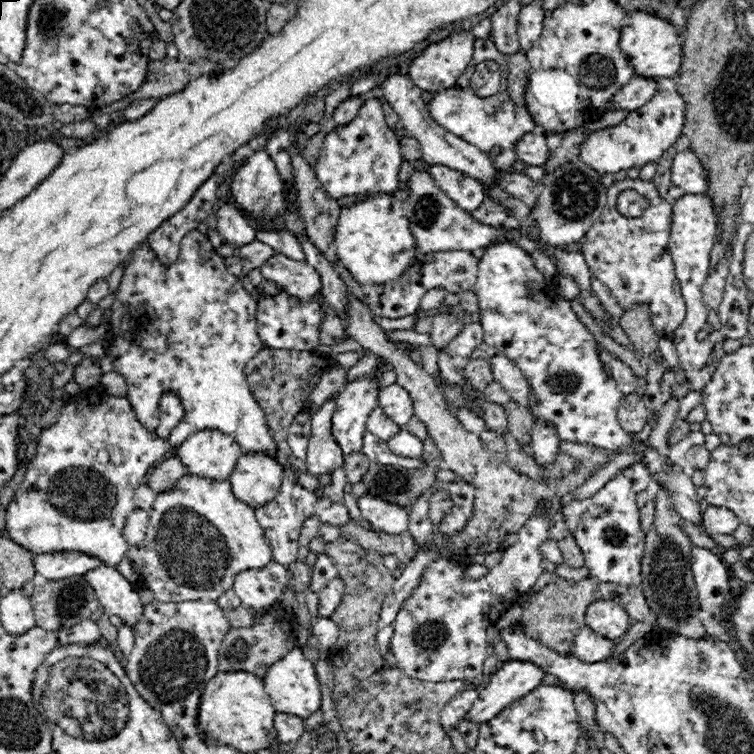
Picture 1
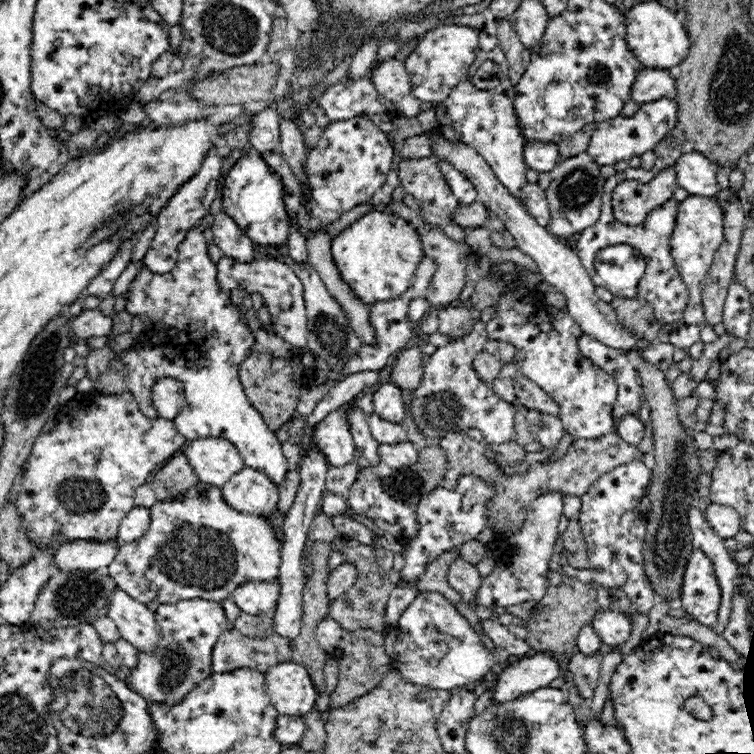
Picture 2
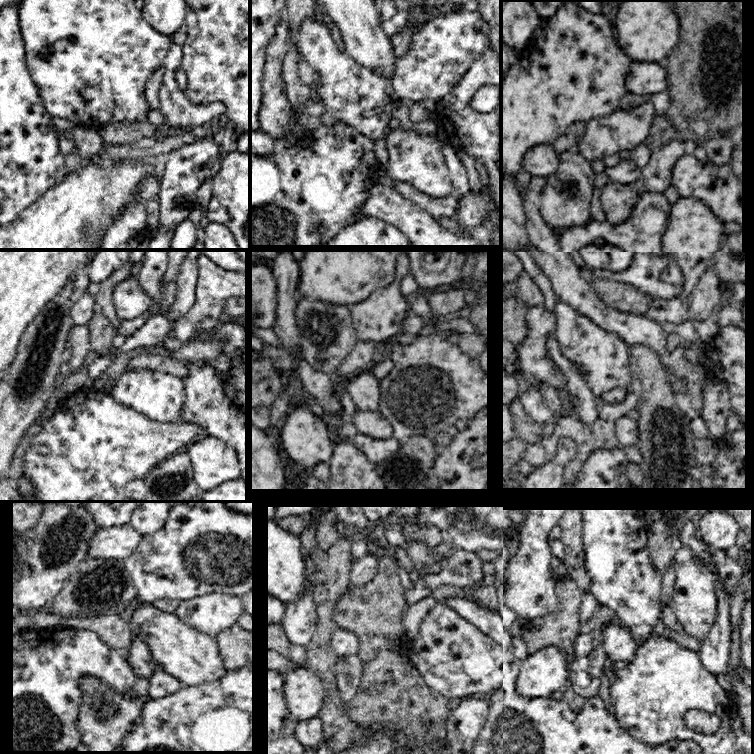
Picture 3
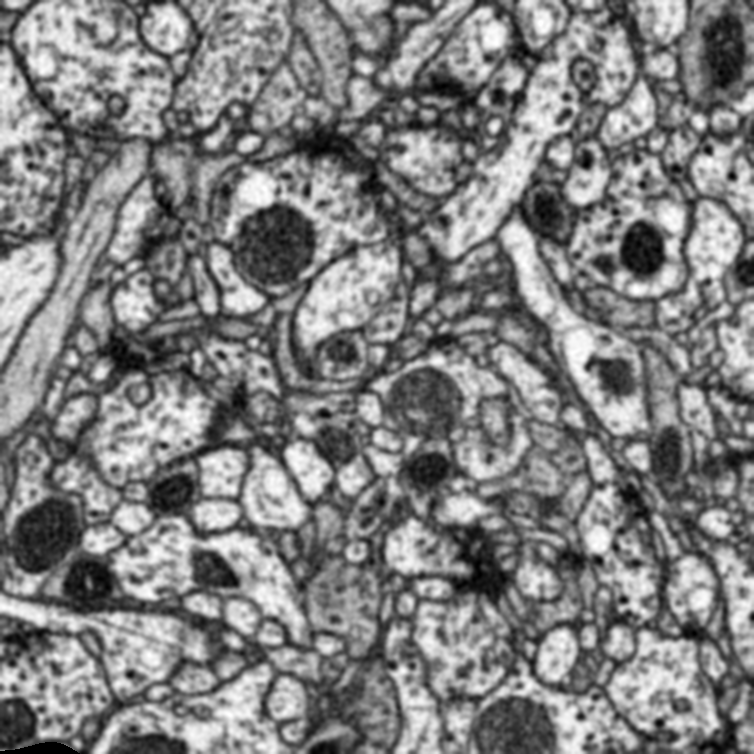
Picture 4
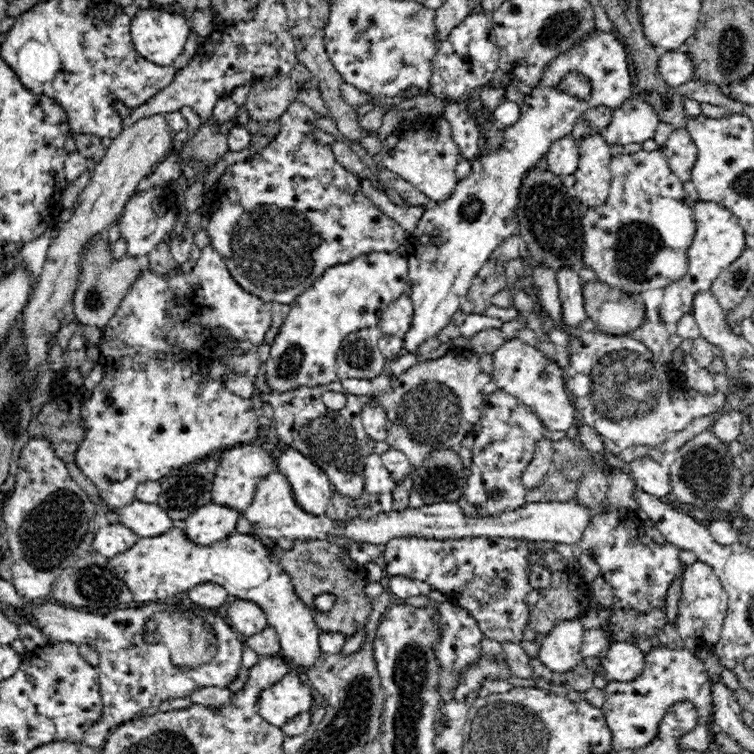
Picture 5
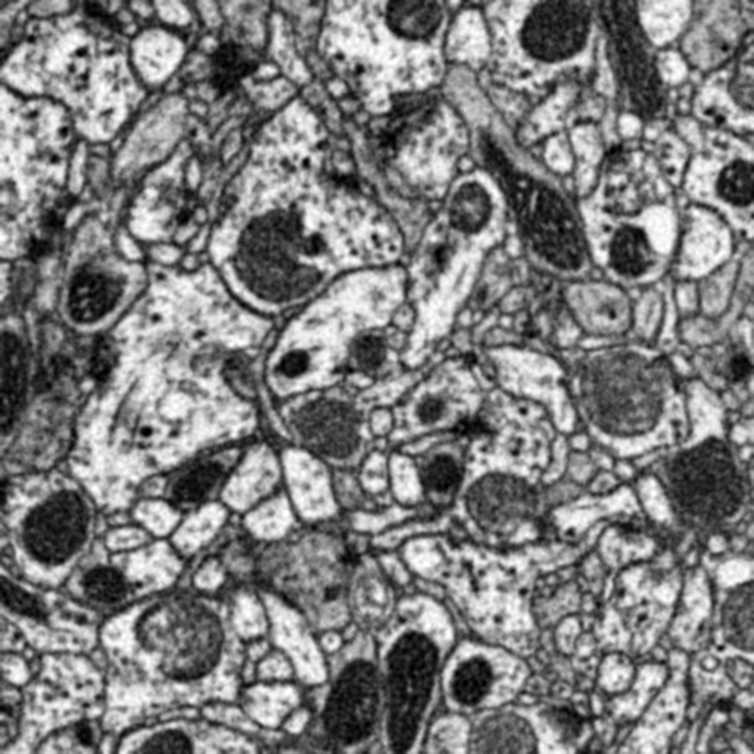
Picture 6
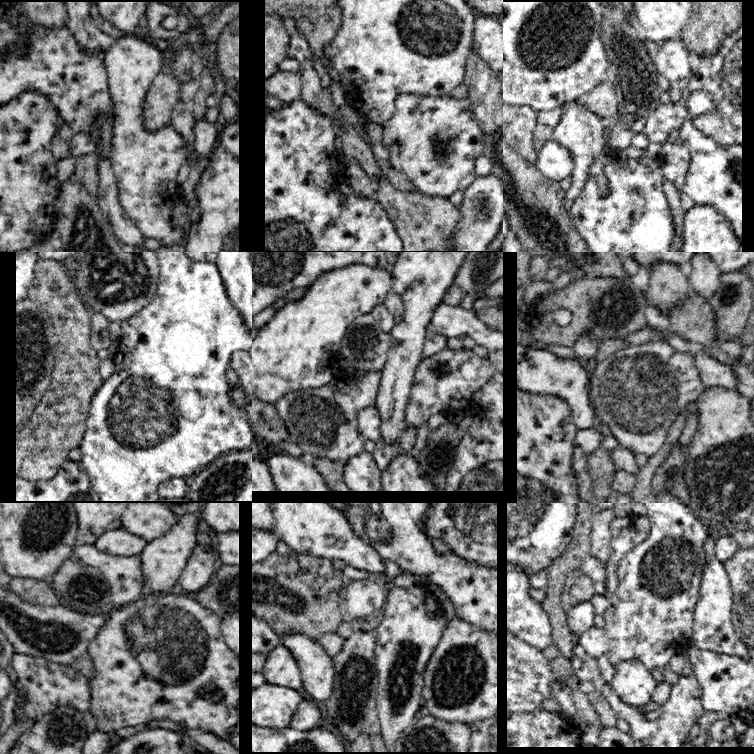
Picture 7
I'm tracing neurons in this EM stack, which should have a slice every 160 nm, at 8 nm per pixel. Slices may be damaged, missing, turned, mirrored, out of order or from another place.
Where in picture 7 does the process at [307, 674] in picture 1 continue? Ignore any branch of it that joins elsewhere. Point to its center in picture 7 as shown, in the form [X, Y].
[271, 706]

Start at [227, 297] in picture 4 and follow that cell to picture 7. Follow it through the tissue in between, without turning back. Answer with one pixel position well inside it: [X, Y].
[141, 430]

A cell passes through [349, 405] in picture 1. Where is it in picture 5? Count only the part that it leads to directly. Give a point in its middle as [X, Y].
[312, 489]

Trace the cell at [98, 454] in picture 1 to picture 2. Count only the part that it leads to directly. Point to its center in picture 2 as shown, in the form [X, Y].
[81, 480]

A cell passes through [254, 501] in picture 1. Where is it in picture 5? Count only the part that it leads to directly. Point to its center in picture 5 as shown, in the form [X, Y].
[211, 523]

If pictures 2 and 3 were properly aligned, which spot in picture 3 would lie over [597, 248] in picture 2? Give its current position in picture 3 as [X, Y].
[584, 249]

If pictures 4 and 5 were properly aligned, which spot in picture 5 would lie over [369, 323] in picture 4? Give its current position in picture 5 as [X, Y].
[378, 322]

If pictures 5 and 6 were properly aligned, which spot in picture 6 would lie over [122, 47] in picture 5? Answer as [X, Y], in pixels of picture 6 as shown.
[126, 51]

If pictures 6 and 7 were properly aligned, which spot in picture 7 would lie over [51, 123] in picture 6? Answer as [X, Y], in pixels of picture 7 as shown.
[36, 118]

